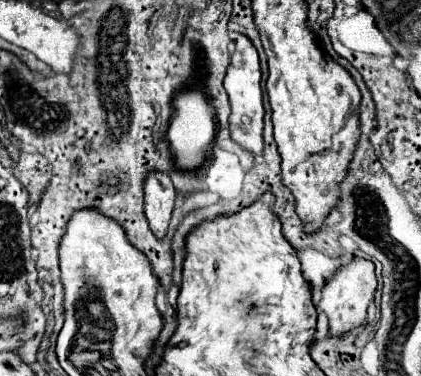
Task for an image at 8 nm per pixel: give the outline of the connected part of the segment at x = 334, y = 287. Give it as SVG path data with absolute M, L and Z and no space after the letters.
M349 256L349 266L335 272L333 278L323 286L323 298L319 302L319 308L329 318L329 336L345 336L353 328L363 326L367 322L367 308L369 302L373 300L375 288L377 288L377 278L373 262Z

